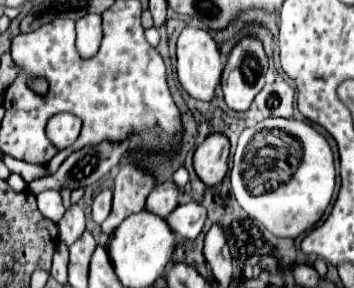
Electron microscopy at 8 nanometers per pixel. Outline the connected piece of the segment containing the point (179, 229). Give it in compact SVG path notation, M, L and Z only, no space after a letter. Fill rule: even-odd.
M188 202L188 204L180 204L168 218L166 218L170 230L174 234L178 234L180 238L186 240L194 240L200 232L202 226L206 222L206 210L196 204L196 202Z

